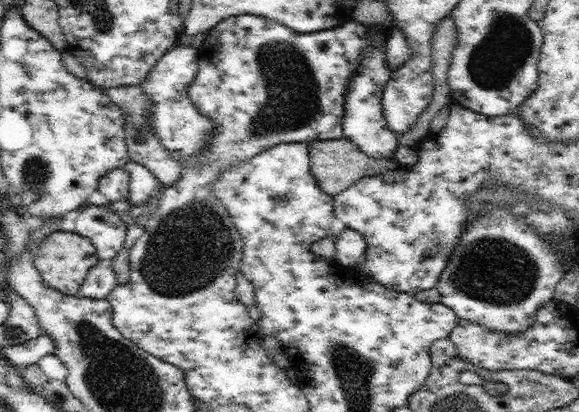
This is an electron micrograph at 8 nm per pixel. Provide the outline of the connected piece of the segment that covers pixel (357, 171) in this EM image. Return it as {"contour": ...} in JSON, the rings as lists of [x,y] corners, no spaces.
{"contour":[[[346,137],[314,140],[308,141],[308,143],[312,175],[316,178],[322,191],[331,196],[344,191],[347,187],[350,187],[353,183],[367,175],[380,175],[389,171],[398,172],[398,170],[402,170],[392,158],[379,159],[362,153],[358,146]]]}

